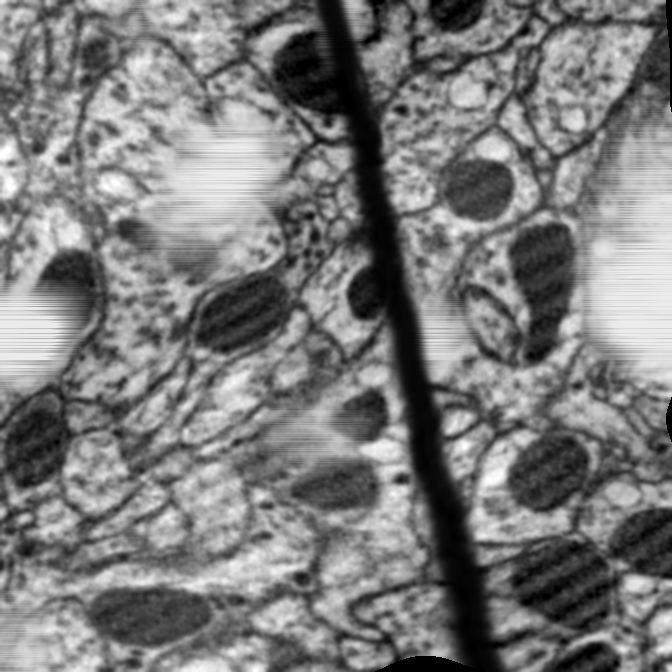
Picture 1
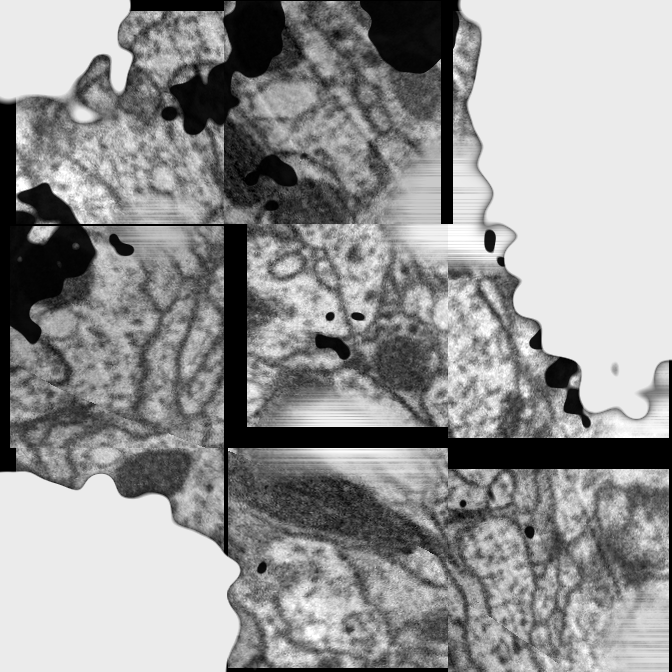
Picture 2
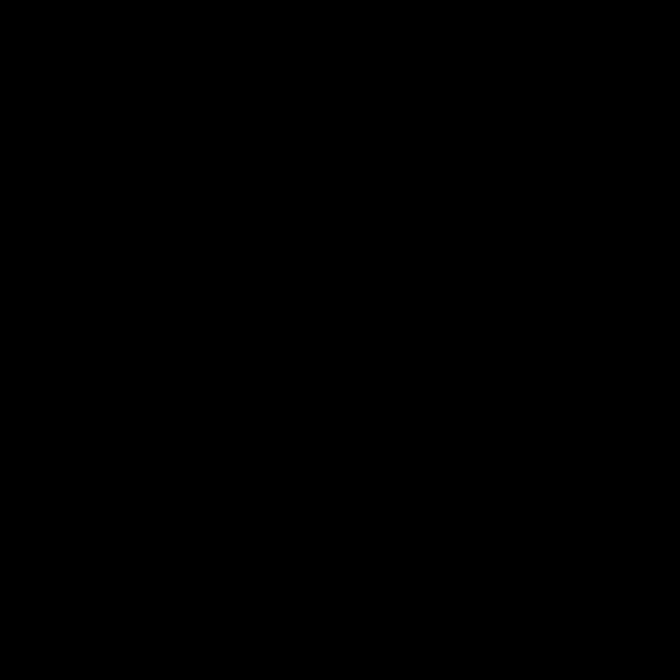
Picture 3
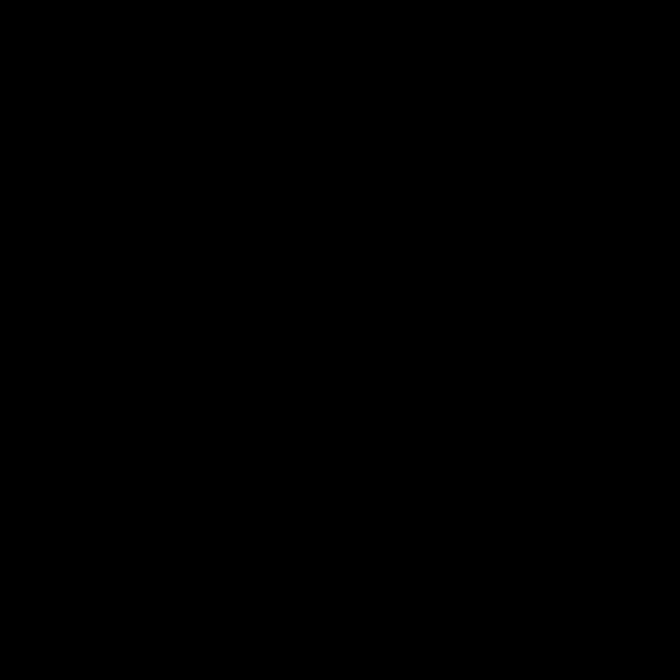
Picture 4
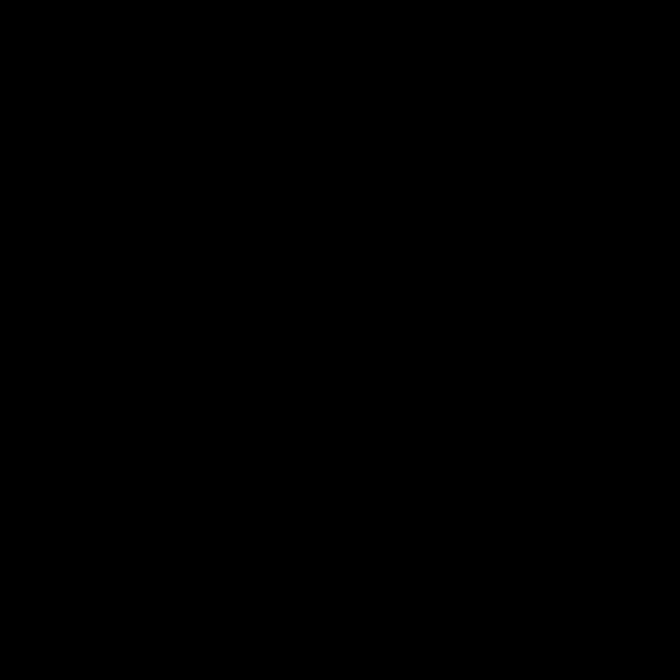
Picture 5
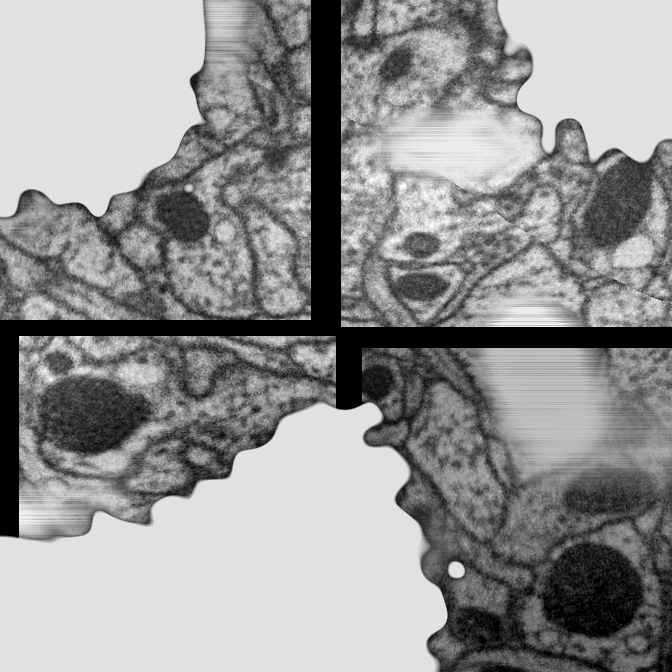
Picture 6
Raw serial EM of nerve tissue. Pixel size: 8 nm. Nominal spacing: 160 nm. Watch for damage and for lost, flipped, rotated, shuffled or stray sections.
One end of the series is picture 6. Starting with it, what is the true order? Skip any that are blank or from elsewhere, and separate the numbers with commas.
6, 1, 2

